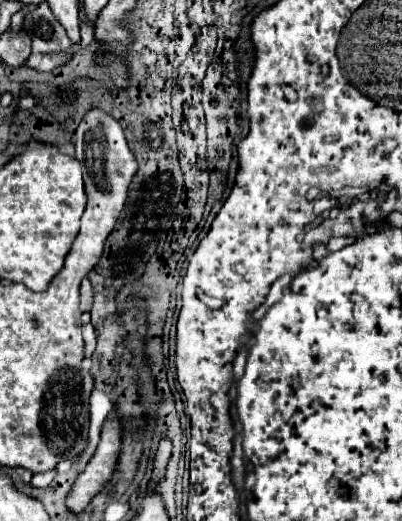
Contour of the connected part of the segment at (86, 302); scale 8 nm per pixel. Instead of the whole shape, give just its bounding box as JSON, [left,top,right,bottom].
[80,279,92,311]

